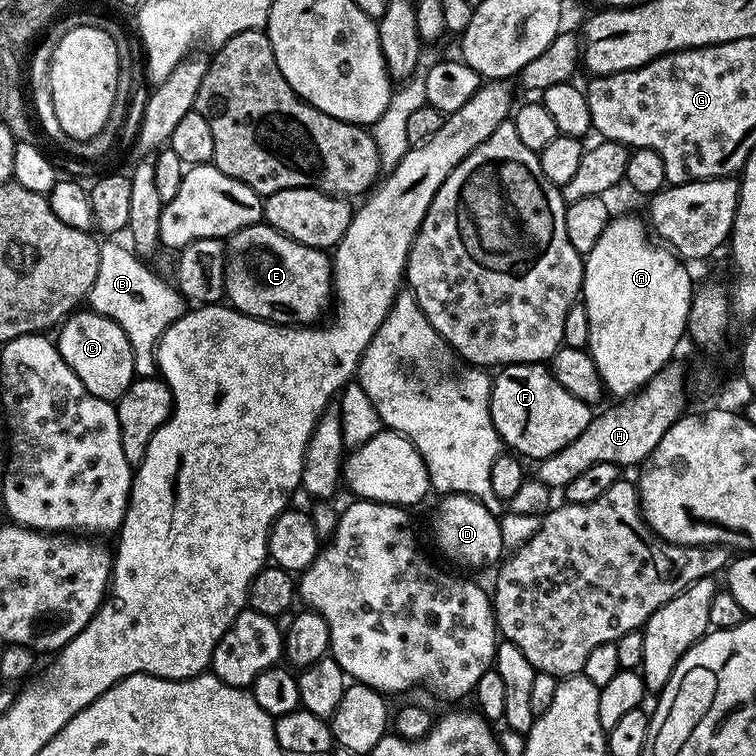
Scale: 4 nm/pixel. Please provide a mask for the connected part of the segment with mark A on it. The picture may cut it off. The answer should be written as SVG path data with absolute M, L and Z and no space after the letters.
M636 216L609 219L606 230L602 230L602 238L594 242L594 250L583 257L582 303L590 322L590 338L586 351L596 363L601 385L607 391L609 388L616 398L633 396L646 382L650 382L650 378L654 378L654 374L658 374L658 370L662 370L664 364L675 357L672 355L675 354L680 339L683 341L686 336L694 287L694 279L683 268L685 265L681 257L653 239L649 225L641 220Z

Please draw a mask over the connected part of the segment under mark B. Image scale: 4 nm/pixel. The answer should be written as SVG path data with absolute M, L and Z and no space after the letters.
M108 238L100 245L98 276L88 292L87 307L122 326L122 334L132 347L136 376L152 378L157 375L156 343L165 330L186 311L186 301L171 283L155 276L145 261L127 243L115 244Z

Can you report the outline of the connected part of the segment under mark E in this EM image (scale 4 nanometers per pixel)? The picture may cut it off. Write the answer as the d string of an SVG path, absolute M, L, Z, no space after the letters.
M261 222L227 237L224 290L227 303L253 320L312 326L334 300L332 262L325 249L302 246Z

